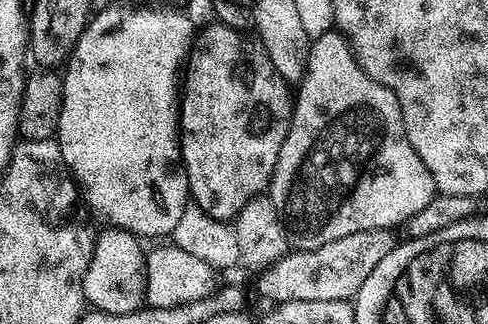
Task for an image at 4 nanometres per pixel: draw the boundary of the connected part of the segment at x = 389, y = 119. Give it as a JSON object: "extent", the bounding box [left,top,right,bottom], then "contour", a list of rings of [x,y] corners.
{"extent":[269,31,437,250],"contour":[[[330,31],[312,40],[307,72],[297,90],[299,90],[299,97],[297,93],[293,101],[291,127],[287,132],[285,143],[281,145],[269,188],[271,202],[275,204],[279,217],[287,226],[290,244],[296,250],[316,249],[325,243],[345,239],[345,235],[357,235],[361,231],[369,231],[370,229],[394,230],[396,227],[402,226],[403,222],[409,219],[409,215],[417,215],[417,211],[421,211],[421,207],[428,205],[437,196],[435,180],[429,171],[429,167],[421,161],[421,155],[413,149],[413,143],[407,138],[407,131],[403,122],[403,109],[399,105],[397,95],[392,89],[377,83],[365,72],[359,65],[358,58],[355,57],[351,42],[342,33]]]}

